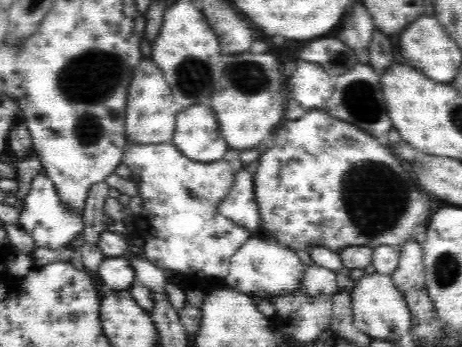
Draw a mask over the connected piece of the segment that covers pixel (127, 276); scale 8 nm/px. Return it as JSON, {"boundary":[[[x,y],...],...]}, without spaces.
{"boundary":[[[107,257],[99,265],[97,277],[107,291],[128,290],[134,285],[135,272],[129,260]]]}

